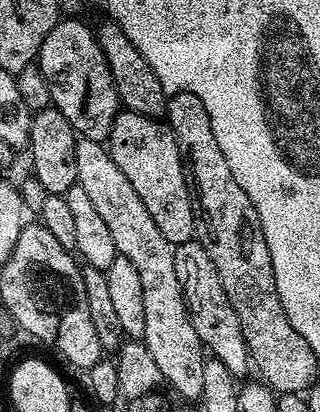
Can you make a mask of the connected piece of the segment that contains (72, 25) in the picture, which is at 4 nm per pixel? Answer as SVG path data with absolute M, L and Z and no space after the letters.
M61 18L54 30L46 34L38 63L46 78L46 86L50 86L51 107L66 114L66 122L70 122L77 137L107 141L122 105L95 31L80 20Z

